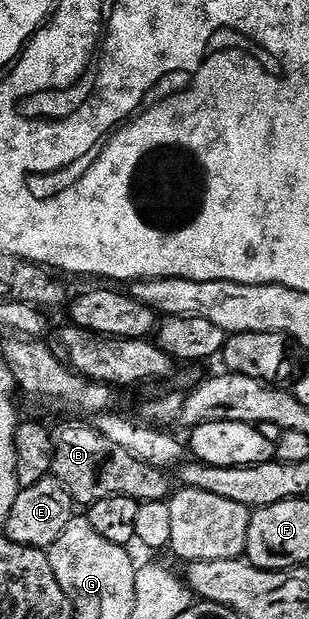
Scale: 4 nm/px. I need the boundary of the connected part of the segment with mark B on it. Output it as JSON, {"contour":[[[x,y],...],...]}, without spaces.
{"contour":[[[88,423],[69,424],[53,432],[55,458],[52,479],[57,480],[69,491],[74,505],[88,506],[103,498],[126,496],[140,503],[168,501],[171,496],[169,480],[162,469],[133,456],[122,446],[115,446],[109,435],[97,433]]]}

